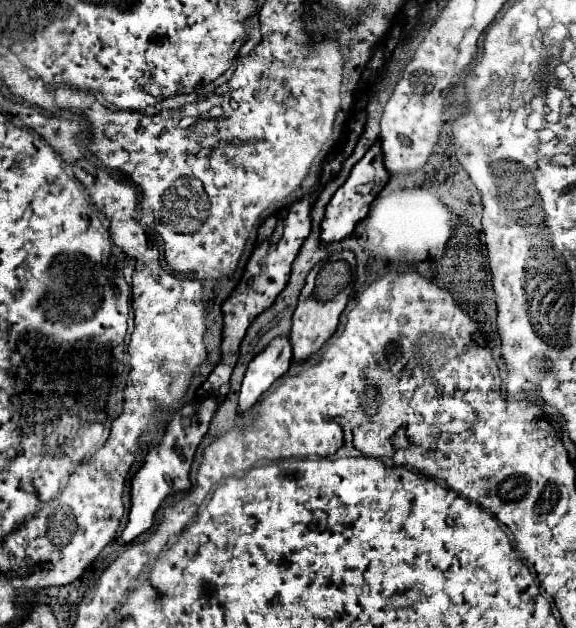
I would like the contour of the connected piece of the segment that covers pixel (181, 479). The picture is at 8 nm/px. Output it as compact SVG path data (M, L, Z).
M213 396L205 398L201 404L187 404L183 406L173 420L167 426L167 432L163 436L163 440L159 442L159 446L149 448L145 464L139 468L139 472L133 478L131 484L131 510L129 510L129 520L127 526L121 534L123 544L133 542L137 536L141 536L143 532L147 532L153 522L155 522L155 512L159 510L159 506L163 504L163 500L173 494L173 492L185 492L191 488L189 473L195 450L199 446L199 442L203 440L203 436L207 434L209 428L209 420L213 416L213 412L217 410L217 402Z

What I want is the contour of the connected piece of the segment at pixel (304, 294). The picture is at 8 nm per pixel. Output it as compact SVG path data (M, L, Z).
M315 266L311 270L307 284L301 290L299 306L293 314L293 326L291 326L291 332L289 332L289 342L291 342L291 348L293 348L293 364L305 362L311 354L315 354L333 336L333 332L337 330L337 324L339 324L339 316L345 310L345 304L347 304L347 298L349 298L349 292L351 292L351 284L349 284L339 294L335 294L331 300L317 300L313 296L313 290L315 290L315 280L317 280L319 272L321 272L321 266Z

